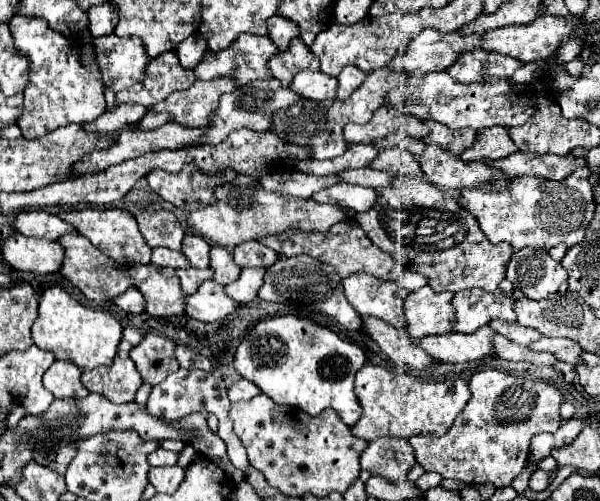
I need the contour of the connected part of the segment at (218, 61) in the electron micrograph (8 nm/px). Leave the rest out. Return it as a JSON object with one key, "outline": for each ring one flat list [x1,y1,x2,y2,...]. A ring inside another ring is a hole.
{"outline":[[243,33,231,47,211,53,211,57,201,61,195,69,195,73,197,73,197,79,205,79,205,81,215,79,215,77,223,77,223,75,231,75,237,79,237,87,249,85,257,79,273,79,273,73,269,69,269,59,277,53,279,53,279,49,273,45,273,41,269,37,255,37,255,35]]}

